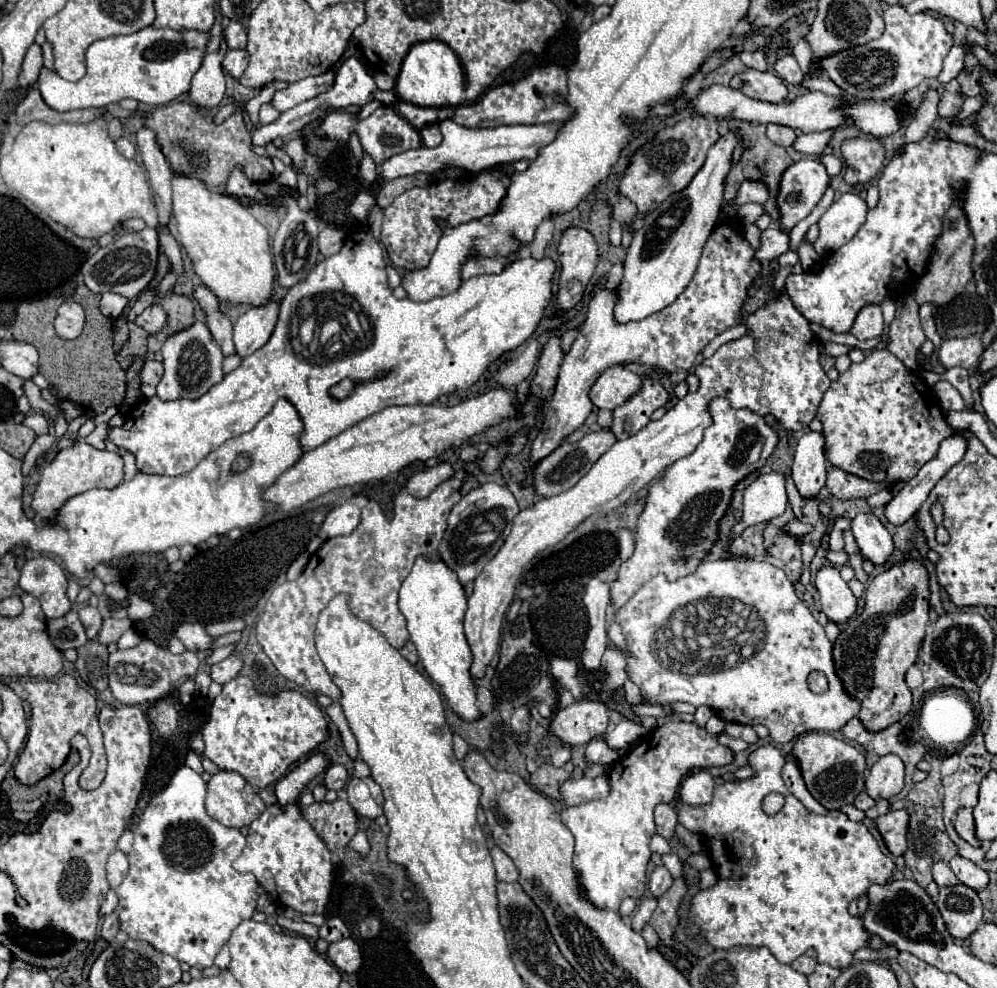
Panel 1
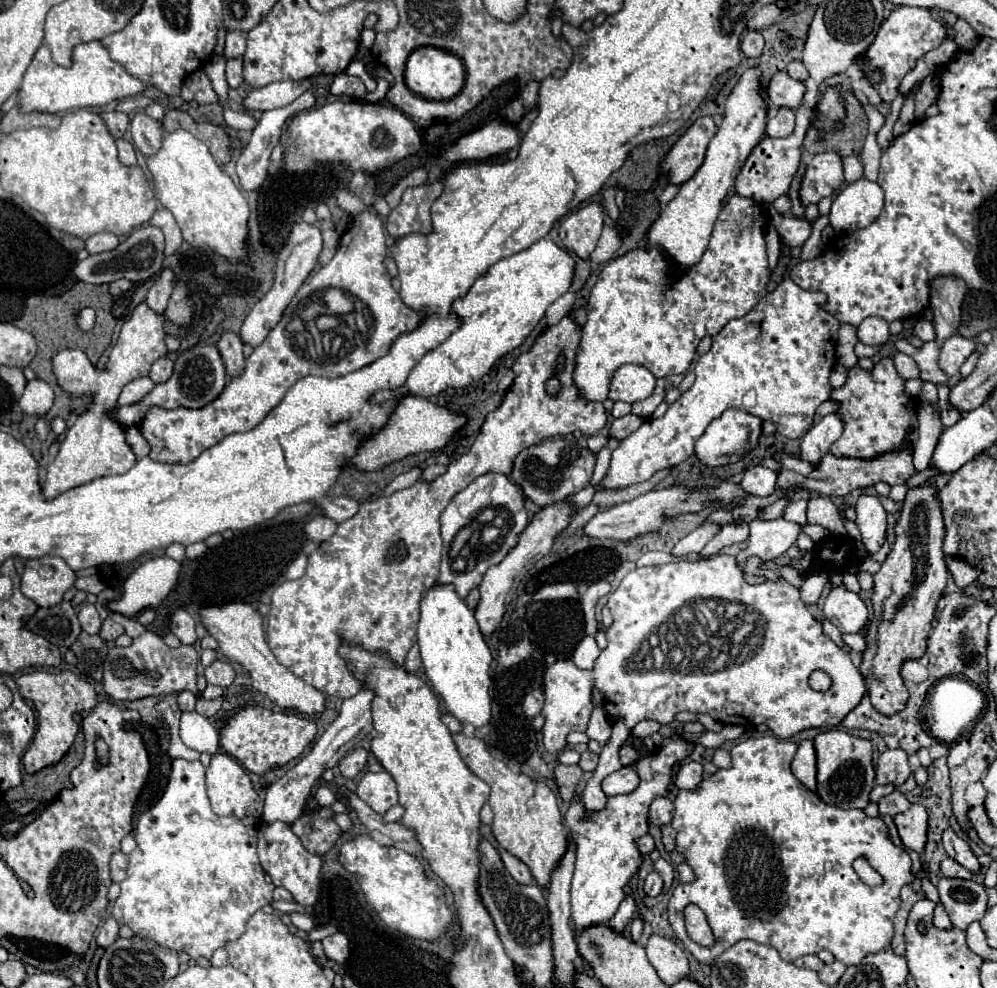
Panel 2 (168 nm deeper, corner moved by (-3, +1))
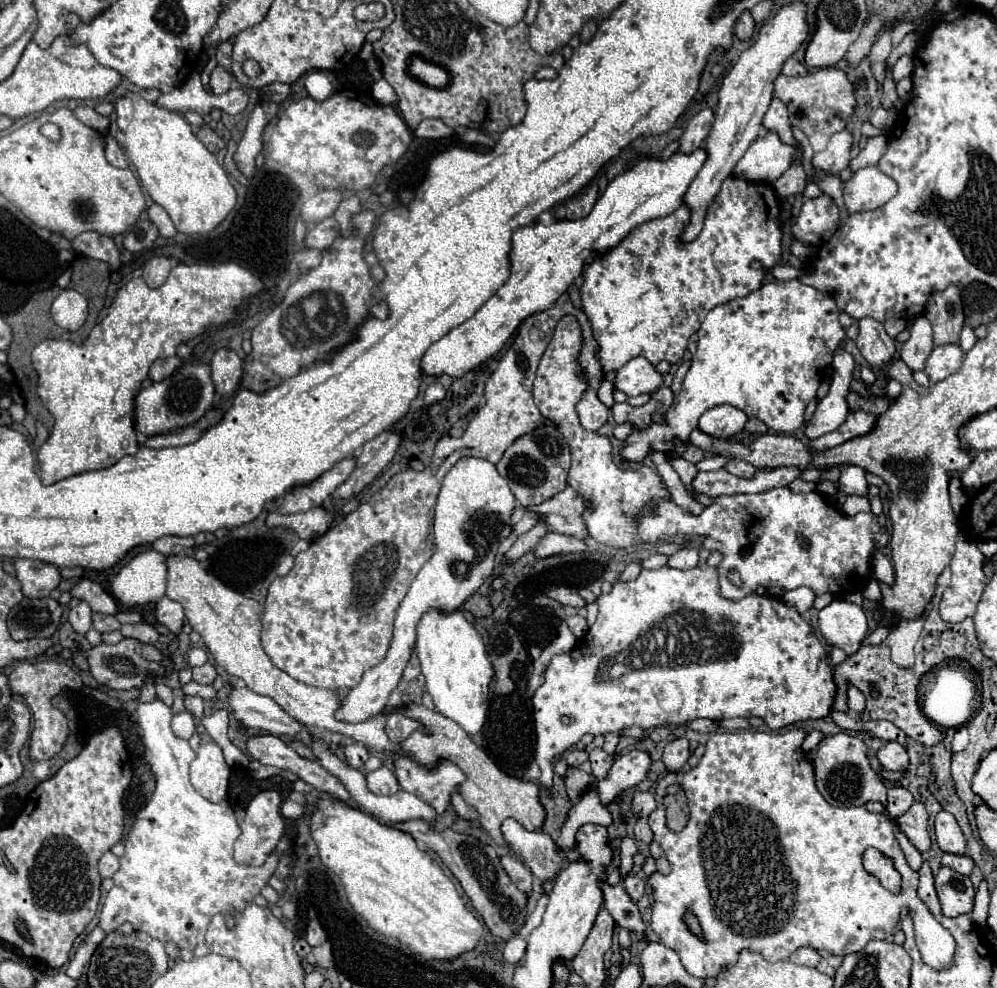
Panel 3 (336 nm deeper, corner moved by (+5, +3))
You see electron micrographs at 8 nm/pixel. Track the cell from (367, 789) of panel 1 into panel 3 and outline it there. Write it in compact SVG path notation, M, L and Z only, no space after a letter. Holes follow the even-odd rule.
M384 765L372 773L366 773L366 781L368 781L368 789L376 795L392 795L400 789L394 771Z

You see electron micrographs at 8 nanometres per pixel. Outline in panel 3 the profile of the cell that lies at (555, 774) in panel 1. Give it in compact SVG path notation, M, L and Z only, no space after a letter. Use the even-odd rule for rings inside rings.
M570 767L566 777L564 777L564 783L566 783L566 791L568 791L568 797L572 801L578 801L580 795L584 795L588 791L590 785L596 783L596 779L592 777L592 773L584 773L576 767Z

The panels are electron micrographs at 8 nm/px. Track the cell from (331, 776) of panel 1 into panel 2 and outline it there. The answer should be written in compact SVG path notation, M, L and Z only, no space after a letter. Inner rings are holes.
M354 749L352 753L348 753L346 757L342 757L340 761L340 773L344 779L356 779L358 773L366 767L368 761L368 751L366 749Z

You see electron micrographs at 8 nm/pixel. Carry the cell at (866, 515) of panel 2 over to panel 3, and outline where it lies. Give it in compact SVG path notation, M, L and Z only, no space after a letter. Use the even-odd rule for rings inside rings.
M846 465L840 471L838 489L846 495L868 495L868 483L864 477L864 469L858 465Z

